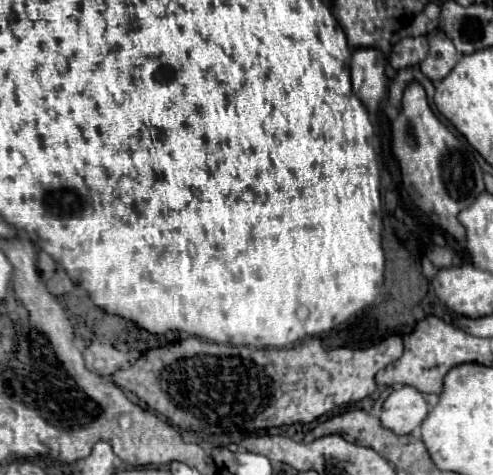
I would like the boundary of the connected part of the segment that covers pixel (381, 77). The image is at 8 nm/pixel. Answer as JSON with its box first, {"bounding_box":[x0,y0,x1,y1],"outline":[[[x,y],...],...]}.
{"bounding_box":[351,47,387,113],"outline":[[[371,47],[357,49],[351,61],[351,81],[355,95],[363,101],[369,113],[375,113],[387,85],[385,53]]]}

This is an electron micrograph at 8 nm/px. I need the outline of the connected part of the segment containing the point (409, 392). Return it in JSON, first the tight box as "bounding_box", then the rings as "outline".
{"bounding_box":[381,385,429,435],"outline":[[[409,385],[397,387],[383,403],[381,423],[397,435],[409,435],[427,417],[429,407],[423,395]]]}

